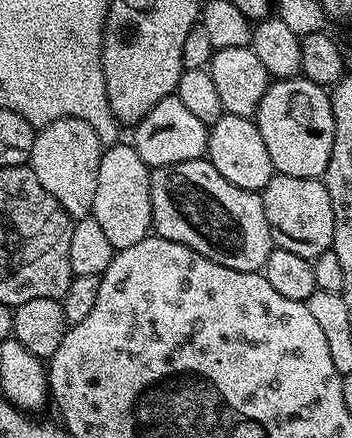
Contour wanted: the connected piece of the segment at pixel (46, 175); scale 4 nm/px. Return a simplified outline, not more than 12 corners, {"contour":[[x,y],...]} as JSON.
{"contour":[[86,120],[43,127],[30,165],[74,220],[91,215],[102,147]]}

